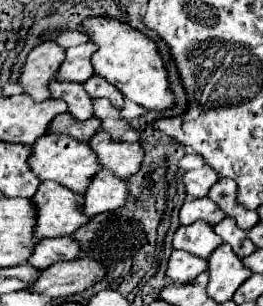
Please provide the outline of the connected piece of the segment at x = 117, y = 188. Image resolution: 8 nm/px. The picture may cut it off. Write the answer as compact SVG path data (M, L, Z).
M104 168L94 176L90 190L84 194L84 212L88 216L96 216L102 212L114 212L126 204L128 184L118 178L112 170Z

